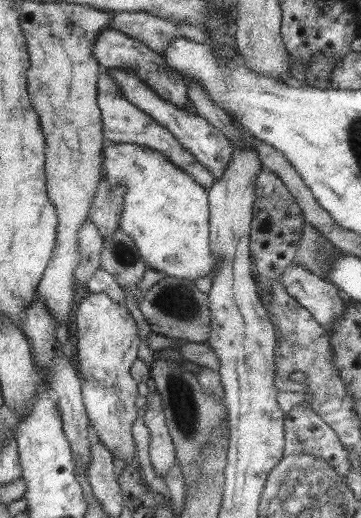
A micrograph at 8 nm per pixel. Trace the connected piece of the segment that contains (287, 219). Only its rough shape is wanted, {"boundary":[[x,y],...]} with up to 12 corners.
{"boundary":[[267,169],[255,178],[250,255],[263,291],[293,263],[304,217]]}

